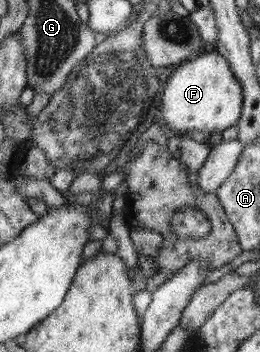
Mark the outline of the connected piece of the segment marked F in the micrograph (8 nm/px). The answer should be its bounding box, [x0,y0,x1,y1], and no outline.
[159,48,243,135]

